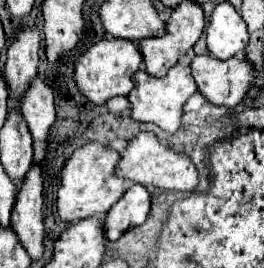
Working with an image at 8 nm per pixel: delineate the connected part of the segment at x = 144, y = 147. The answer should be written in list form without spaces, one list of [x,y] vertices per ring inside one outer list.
[[[140,133],[130,143],[128,149],[122,153],[122,159],[116,167],[116,175],[128,177],[134,183],[170,191],[194,191],[198,187],[198,169],[186,153],[176,153],[170,147],[164,147],[154,133]]]

